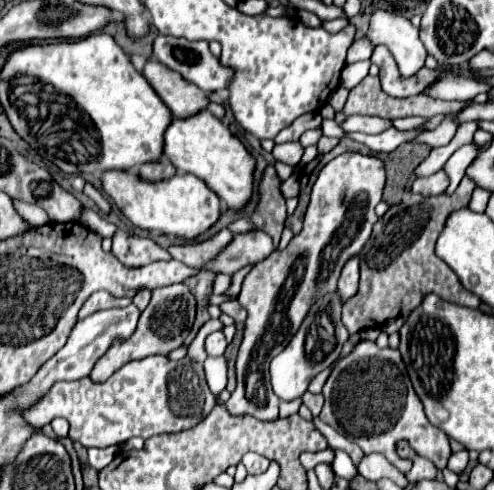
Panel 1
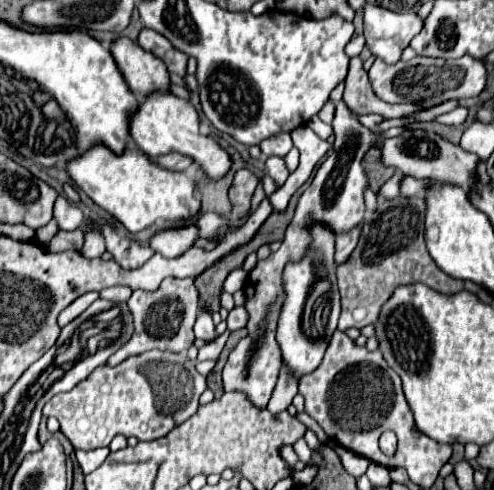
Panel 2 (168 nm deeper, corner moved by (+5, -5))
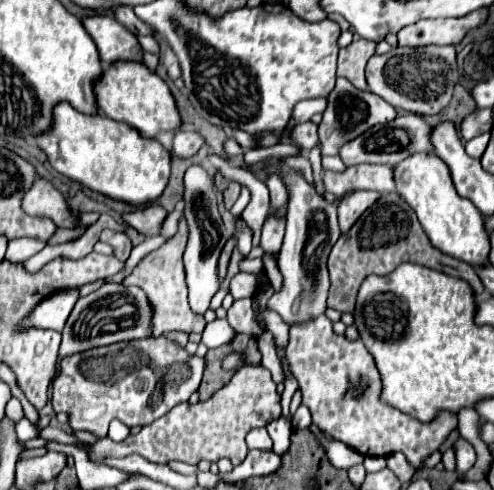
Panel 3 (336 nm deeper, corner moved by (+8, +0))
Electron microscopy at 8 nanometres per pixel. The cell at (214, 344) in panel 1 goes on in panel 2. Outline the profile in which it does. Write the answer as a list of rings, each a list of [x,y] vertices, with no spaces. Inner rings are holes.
[[[201,309],[197,315],[197,321],[195,321],[195,337],[203,339],[205,343],[211,343],[215,339],[215,335],[217,333],[215,333],[215,325],[211,321],[211,313]]]

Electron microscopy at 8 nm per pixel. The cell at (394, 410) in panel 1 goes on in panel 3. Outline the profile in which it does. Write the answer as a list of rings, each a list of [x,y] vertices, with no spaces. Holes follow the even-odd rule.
[[[320,314],[308,322],[290,326],[290,340],[286,346],[290,370],[296,376],[302,392],[302,402],[312,414],[312,422],[320,424],[334,440],[348,444],[364,456],[386,456],[392,452],[404,452],[414,468],[422,460],[440,448],[446,436],[458,426],[454,414],[440,414],[436,422],[416,422],[408,414],[378,400],[380,378],[374,366],[374,358],[360,340],[346,340],[332,330],[332,322]]]

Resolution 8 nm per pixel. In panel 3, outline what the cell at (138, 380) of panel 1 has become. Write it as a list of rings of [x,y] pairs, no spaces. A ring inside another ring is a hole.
[[[166,336],[92,348],[60,360],[52,406],[56,412],[70,414],[68,424],[72,430],[88,430],[104,438],[112,420],[120,420],[130,428],[148,426],[176,404],[188,402],[202,382],[204,366],[204,358],[188,354]]]

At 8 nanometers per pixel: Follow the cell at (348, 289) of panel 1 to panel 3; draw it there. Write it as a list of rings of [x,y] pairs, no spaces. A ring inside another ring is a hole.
[[[356,190],[348,196],[344,196],[338,204],[338,220],[340,220],[340,230],[348,232],[352,224],[360,218],[360,214],[372,206],[380,198],[378,192],[372,190]]]

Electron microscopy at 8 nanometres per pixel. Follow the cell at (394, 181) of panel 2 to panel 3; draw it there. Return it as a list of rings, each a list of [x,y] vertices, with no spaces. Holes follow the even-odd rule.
[[[278,160],[276,168],[288,192],[286,234],[284,234],[282,250],[278,254],[278,266],[284,276],[284,286],[278,294],[272,294],[272,298],[268,300],[268,308],[276,310],[286,324],[296,324],[314,318],[318,314],[324,314],[326,310],[326,296],[330,284],[326,258],[330,254],[330,248],[340,238],[340,228],[336,218],[336,206],[340,200],[328,204],[324,198],[316,194],[316,190],[304,180],[302,174],[286,166],[282,160]]]

